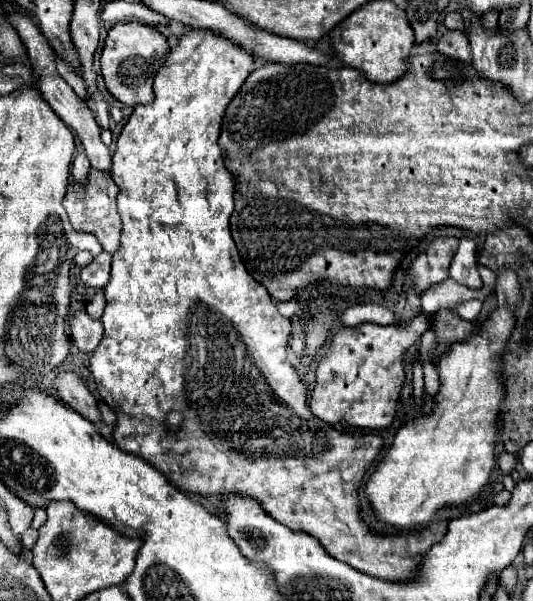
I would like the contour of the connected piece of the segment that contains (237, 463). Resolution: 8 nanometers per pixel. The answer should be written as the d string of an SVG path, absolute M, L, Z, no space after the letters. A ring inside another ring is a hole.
M184 28L184 32L178 36L176 46L170 48L168 58L164 60L160 72L154 78L154 102L146 106L136 106L130 120L122 128L118 136L118 148L112 156L112 180L120 188L118 192L118 212L122 218L122 244L118 252L112 258L112 278L108 286L104 288L104 298L106 298L106 308L102 314L102 324L104 324L104 338L100 346L94 350L90 356L90 372L98 384L98 392L104 398L104 402L116 412L118 416L118 426L114 428L114 442L118 448L136 454L144 458L148 464L158 468L174 486L184 488L186 492L196 492L196 494L226 494L226 492L240 492L256 498L262 508L280 524L292 528L292 530L302 530L310 536L314 536L324 550L340 560L350 564L352 568L376 576L376 578L386 578L390 582L406 582L414 580L418 574L418 568L426 556L426 552L442 540L448 528L448 520L434 520L428 526L422 528L422 540L418 540L420 530L414 534L400 534L400 536L378 536L370 530L370 526L362 520L360 516L360 498L358 490L360 484L364 482L368 466L378 458L380 450L384 448L384 440L378 434L364 434L360 438L348 436L338 432L334 426L318 420L310 408L308 408L308 382L298 374L298 370L288 362L288 340L292 334L292 322L284 316L280 316L274 300L266 292L262 284L258 284L244 268L240 254L236 250L236 244L230 236L230 214L234 210L234 176L224 168L224 158L222 150L218 146L218 134L220 134L220 124L224 110L228 102L234 98L234 94L240 90L248 74L254 70L254 60L236 44L230 40L206 32L206 30L190 30ZM170 410L182 412L184 414L184 430L180 434L166 434L164 432L164 418Z

